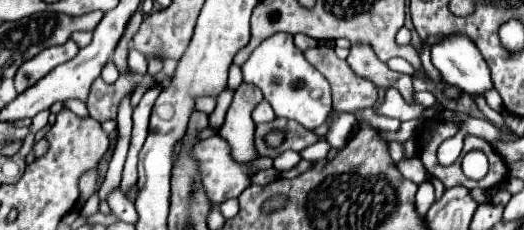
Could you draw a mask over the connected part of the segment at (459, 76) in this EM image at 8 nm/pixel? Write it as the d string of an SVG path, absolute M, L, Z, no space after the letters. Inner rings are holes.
M449 35L431 47L431 61L441 73L441 81L463 89L469 95L485 93L493 87L489 67L477 45L465 35Z

